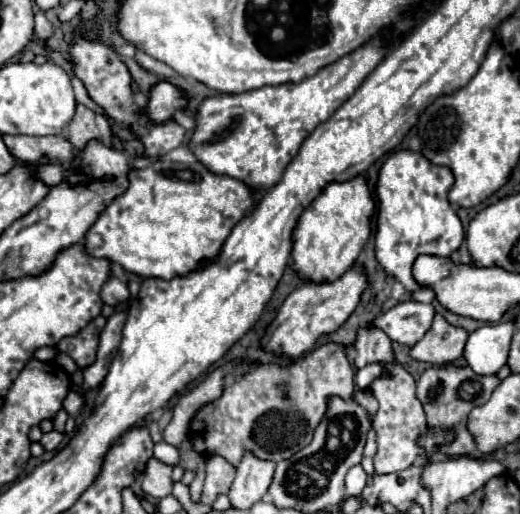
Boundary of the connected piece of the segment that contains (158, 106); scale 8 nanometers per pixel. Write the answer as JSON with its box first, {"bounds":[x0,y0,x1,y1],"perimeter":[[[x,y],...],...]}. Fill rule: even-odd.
{"bounds":[146,82,182,122],"perimeter":[[[160,82],[154,86],[154,90],[150,90],[150,100],[146,106],[150,120],[166,122],[172,118],[178,106],[182,106],[182,94],[178,94],[178,90],[174,90],[174,86],[168,82]]]}

